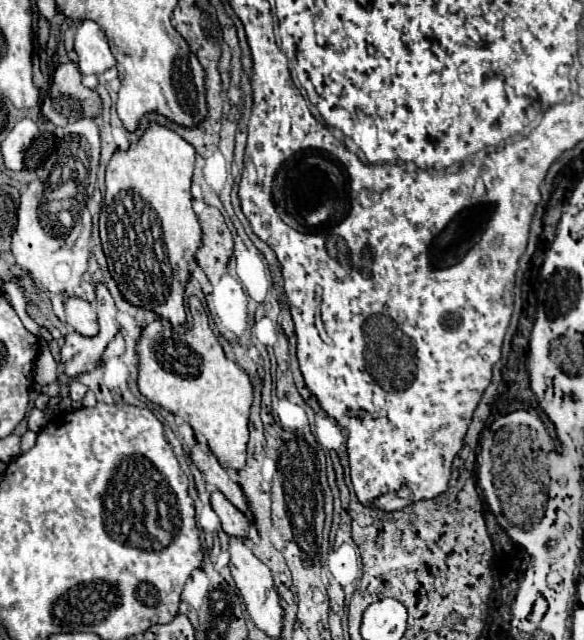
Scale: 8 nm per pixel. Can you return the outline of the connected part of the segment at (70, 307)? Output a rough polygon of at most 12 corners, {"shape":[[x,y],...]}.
{"shape":[[81,297],[65,299],[67,323],[97,335],[97,311]]}

